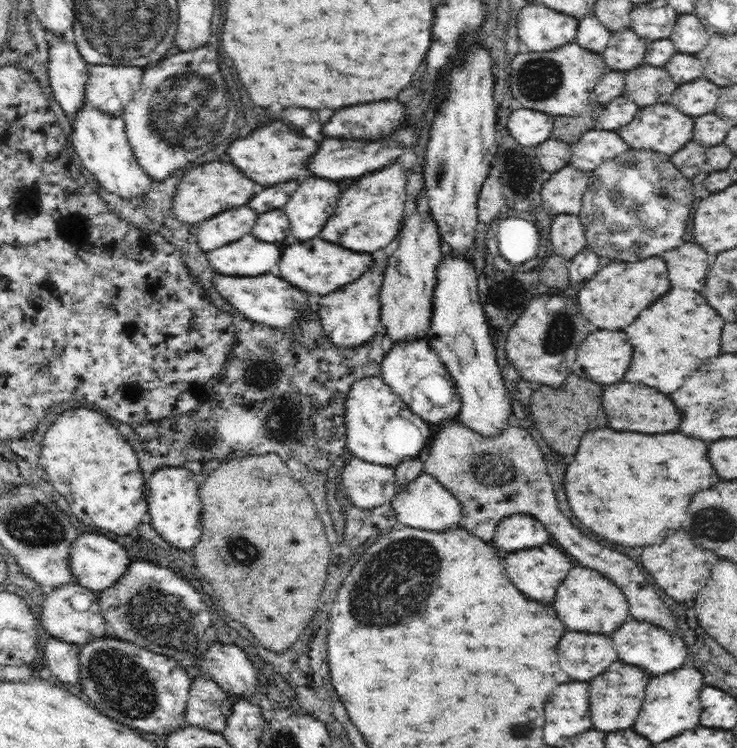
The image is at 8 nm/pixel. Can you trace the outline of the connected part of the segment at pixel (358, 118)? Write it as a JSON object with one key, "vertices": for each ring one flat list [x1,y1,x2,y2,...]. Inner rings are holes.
{"vertices":[[396,100,358,104,334,112,322,132,328,136,380,140,380,134,392,134,404,122,404,106]]}

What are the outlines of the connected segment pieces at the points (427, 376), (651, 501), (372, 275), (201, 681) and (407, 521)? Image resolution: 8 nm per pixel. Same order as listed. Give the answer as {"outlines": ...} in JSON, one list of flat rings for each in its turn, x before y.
{"outlines":[[[428,339,396,341,384,356,380,368,384,383,400,396,412,413,425,421,437,424,459,414,461,396,458,388,439,354,432,350]],[[596,428,582,436,578,454,574,462,568,464,568,470,566,470,564,486,566,486,570,508,584,526,588,526,598,536,608,538,610,542,616,542,622,546,660,544,666,538,666,532,672,530,676,522,684,520,686,516,684,512,690,506,694,494,698,490,712,488,720,482,706,454,708,454,708,448,702,440,688,438,680,432,646,436,640,432,616,432,612,428]],[[374,260,372,268,366,270,356,282,338,288,334,292,320,298,321,326,332,344,340,347,354,348,368,342,377,333,381,325,380,290,383,284,385,267,382,262]],[[208,674,192,677,185,722,212,732,222,732,231,711,231,704,230,694,220,688]],[[423,471,420,476,416,476,410,484,397,490,396,495,391,500,391,506,396,512,396,517,400,526,412,526,422,530,450,530,450,528,461,528,460,522,464,519,462,505,456,497,446,490,435,476]]]}

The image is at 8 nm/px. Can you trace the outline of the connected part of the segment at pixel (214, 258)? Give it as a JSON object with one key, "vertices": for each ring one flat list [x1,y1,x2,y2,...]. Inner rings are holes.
{"vertices":[[247,234,234,242,207,252,215,272,234,276,256,276,276,270,282,248]]}

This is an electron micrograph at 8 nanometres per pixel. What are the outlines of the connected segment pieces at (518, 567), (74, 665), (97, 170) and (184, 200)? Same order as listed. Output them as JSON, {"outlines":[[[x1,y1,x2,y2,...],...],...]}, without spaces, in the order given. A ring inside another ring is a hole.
{"outlines":[[[542,544,536,548,524,548,516,550,510,554,506,554,508,562,506,562,506,572,510,576,510,580,516,584,516,588,538,602,546,602,546,604,554,604,554,596,556,596,556,588,564,582,564,578,568,576,572,562,568,560,568,556,564,556,564,552,554,544,554,548,550,544]],[[50,637,45,646,44,656,48,660,48,666,52,674,66,684,78,684,80,682,80,653,82,645,70,644,56,637]],[[84,102,78,114,74,116,72,128,72,145,82,160,82,166,92,173,99,184,108,189,108,192,122,198,132,198,132,196,142,196,150,190,153,178,144,172,137,161,128,142,122,115,112,116]],[[206,162,204,168,190,168,176,186,172,198,172,214,182,223,189,226,196,225,216,216,222,210,244,206,252,196,254,196,254,182,246,178,244,172,240,172,240,168,236,168,234,164]]]}

